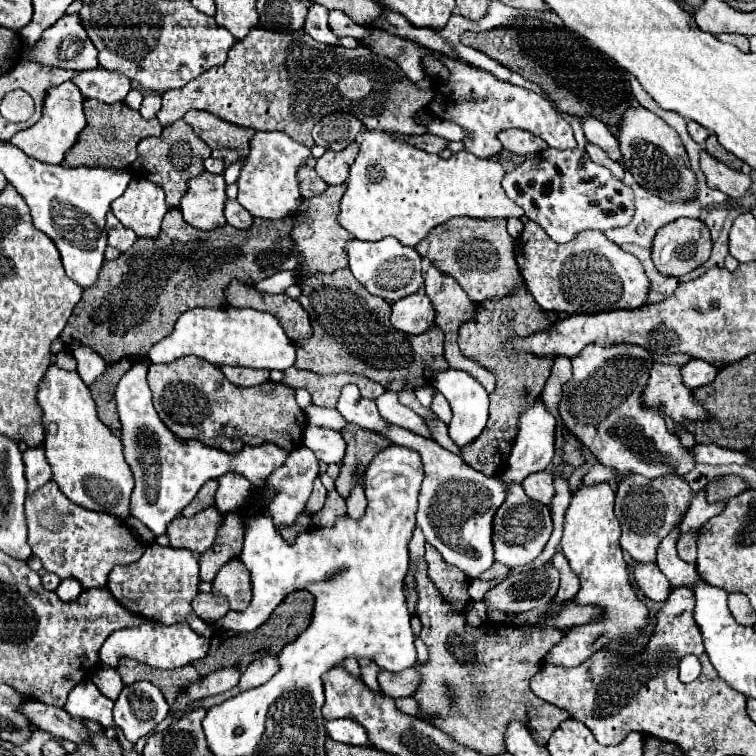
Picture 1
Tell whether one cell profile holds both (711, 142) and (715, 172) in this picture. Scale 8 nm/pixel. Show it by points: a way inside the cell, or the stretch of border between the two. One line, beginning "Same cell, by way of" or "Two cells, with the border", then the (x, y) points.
Two cells, with the border (704, 149), (712, 157), (728, 165), (728, 167), (740, 170)

